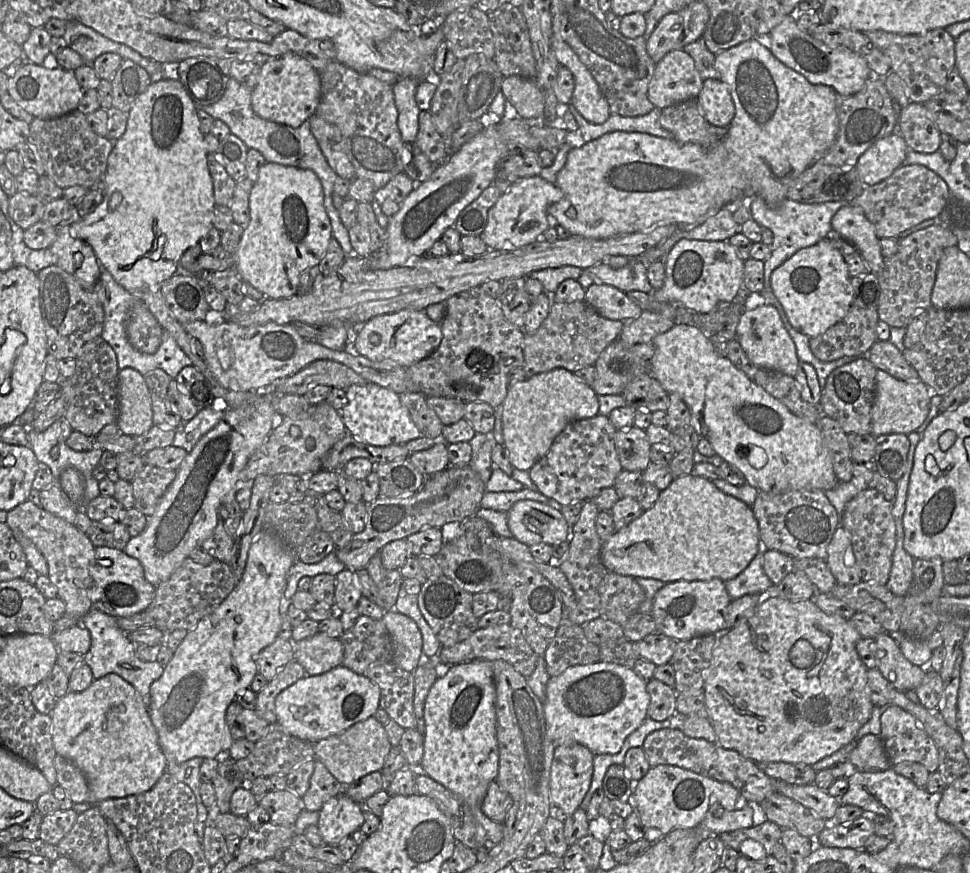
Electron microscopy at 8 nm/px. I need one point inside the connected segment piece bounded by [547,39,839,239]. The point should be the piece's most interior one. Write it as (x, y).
(623, 182)

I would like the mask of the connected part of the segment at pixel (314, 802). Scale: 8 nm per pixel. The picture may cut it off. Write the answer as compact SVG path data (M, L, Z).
M314 761L316 762L309 788L301 799L304 810L319 812L330 798L346 794L348 785L339 782L320 761Z

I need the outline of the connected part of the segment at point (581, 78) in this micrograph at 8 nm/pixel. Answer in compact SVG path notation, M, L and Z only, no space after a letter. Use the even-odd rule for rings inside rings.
M554 32L551 37L551 44L560 65L567 67L574 77L574 91L570 103L590 123L604 123L611 114L609 104L587 67L580 61L573 49Z

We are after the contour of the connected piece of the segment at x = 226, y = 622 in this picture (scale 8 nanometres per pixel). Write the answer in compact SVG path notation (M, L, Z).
M261 531L253 540L242 578L228 597L197 625L187 630L163 674L150 687L150 717L167 761L183 763L195 757L220 759L234 742L226 723L226 711L237 693L249 688L257 675L257 657L278 637L282 625L280 604L296 559L271 532Z

